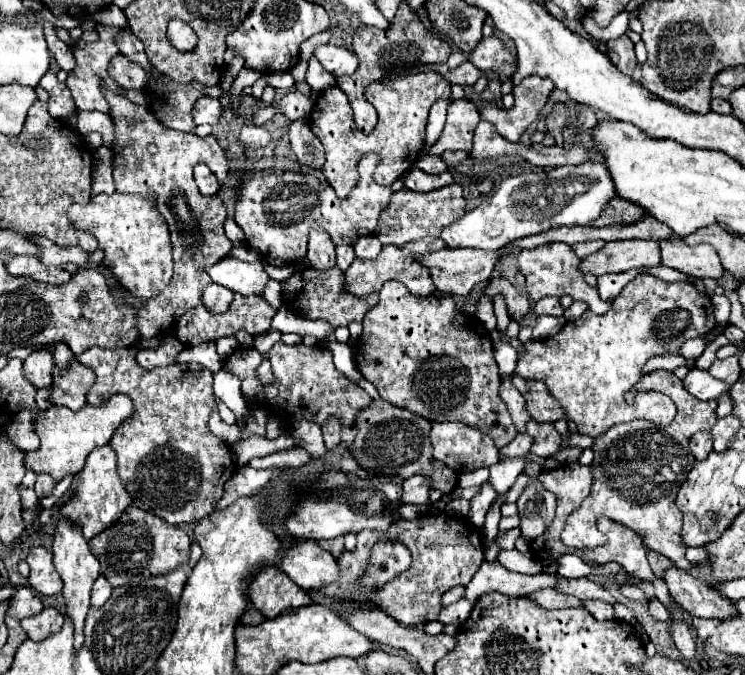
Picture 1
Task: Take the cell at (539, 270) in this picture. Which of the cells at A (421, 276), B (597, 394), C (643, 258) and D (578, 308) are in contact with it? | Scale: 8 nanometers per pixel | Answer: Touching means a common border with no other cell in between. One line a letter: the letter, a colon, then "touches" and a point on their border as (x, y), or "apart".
A: apart
B: touches (601, 314)
C: touches (578, 268)
D: touches (583, 301)

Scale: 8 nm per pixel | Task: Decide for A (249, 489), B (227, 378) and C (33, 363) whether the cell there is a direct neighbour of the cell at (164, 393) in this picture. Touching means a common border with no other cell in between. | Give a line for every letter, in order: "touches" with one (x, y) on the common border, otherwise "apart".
A: touches (224, 488)
B: touches (212, 383)
C: touches (52, 357)

